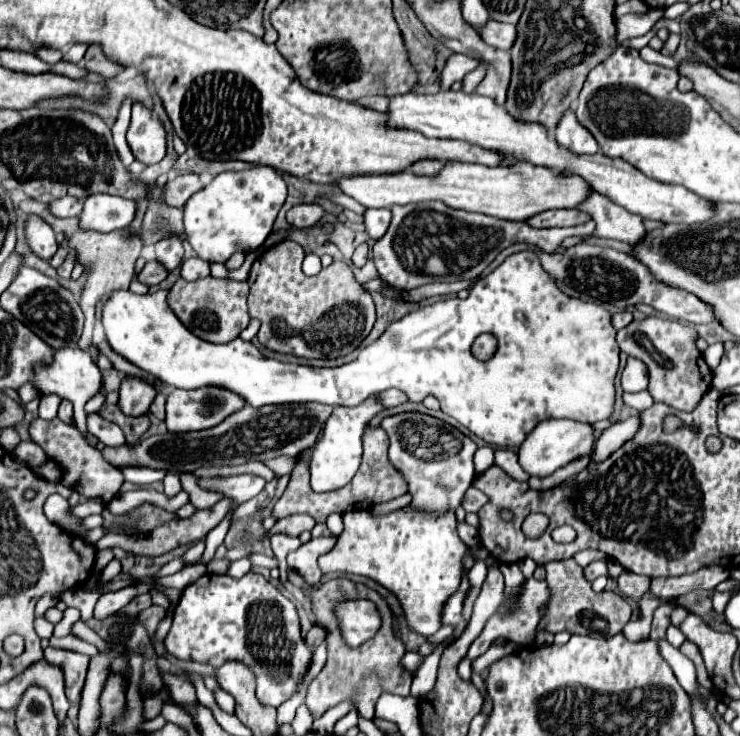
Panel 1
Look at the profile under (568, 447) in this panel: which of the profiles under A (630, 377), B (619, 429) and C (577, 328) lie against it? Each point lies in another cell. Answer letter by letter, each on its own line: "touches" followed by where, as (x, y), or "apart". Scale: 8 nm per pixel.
A: apart
B: touches (594, 447)
C: touches (554, 418)

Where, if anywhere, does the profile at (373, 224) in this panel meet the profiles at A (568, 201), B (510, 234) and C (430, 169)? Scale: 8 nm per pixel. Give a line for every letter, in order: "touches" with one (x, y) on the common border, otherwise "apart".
A: touches (377, 207)
B: touches (388, 225)
C: apart

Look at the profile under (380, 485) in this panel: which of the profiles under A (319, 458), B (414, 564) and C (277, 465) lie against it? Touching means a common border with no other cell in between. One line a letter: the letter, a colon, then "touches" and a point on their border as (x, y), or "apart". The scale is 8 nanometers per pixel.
A: touches (350, 479)
B: touches (355, 510)
C: touches (294, 466)

